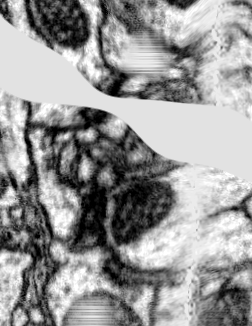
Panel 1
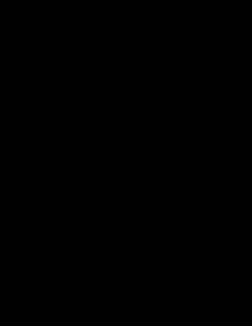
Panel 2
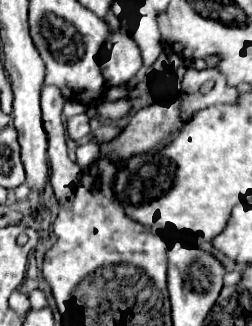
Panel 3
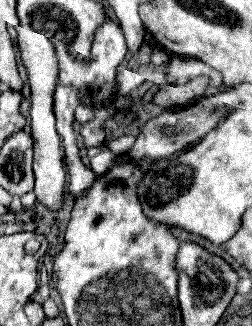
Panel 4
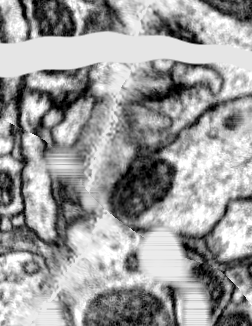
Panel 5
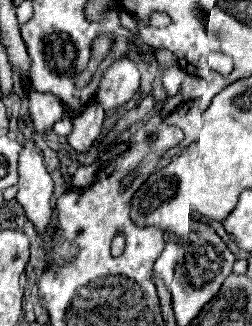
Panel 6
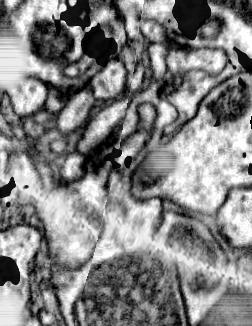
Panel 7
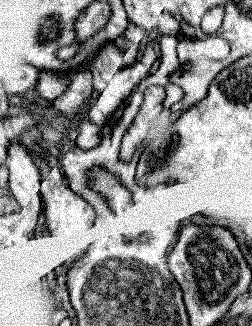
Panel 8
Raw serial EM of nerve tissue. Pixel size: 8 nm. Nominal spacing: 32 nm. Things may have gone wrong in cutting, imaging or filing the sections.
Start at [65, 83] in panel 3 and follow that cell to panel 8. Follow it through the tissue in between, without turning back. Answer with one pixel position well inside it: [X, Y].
[45, 24]

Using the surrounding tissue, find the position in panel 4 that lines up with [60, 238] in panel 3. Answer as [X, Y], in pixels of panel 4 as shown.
[71, 245]

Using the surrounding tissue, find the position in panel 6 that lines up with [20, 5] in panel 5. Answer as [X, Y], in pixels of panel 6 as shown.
[22, 43]

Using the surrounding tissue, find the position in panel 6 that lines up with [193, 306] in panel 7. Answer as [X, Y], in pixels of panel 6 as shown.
[182, 304]

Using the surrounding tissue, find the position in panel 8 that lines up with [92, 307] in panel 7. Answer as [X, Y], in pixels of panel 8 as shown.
[90, 310]

